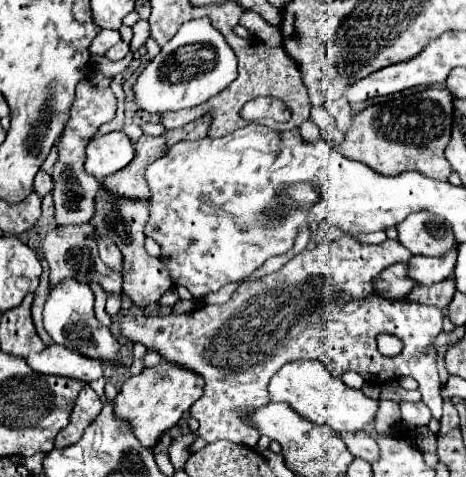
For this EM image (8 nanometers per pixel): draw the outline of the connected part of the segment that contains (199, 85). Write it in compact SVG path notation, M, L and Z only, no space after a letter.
M196 18L180 26L176 36L160 54L140 72L132 92L134 102L148 114L164 114L182 108L194 108L222 92L238 76L238 58L228 46L224 34L214 28L210 18Z

